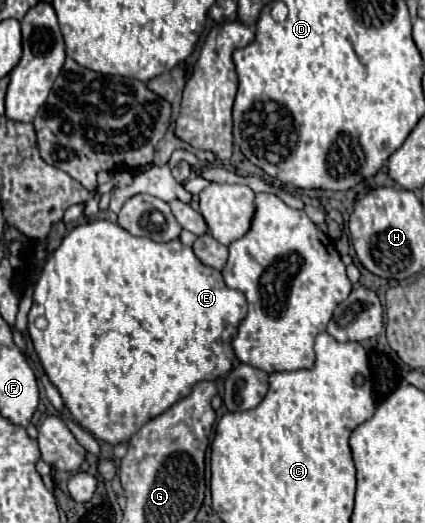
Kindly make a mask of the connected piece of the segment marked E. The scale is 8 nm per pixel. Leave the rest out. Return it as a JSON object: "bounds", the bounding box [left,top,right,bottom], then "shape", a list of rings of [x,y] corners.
{"bounds":[28,220,246,444],"shape":[[[92,220],[88,224],[74,226],[60,242],[60,246],[48,256],[44,262],[42,274],[34,286],[34,302],[28,312],[28,334],[32,338],[34,350],[38,354],[38,360],[50,378],[50,382],[58,388],[66,408],[70,410],[72,418],[94,438],[104,440],[108,444],[128,442],[134,432],[138,432],[148,420],[160,416],[166,412],[174,402],[182,400],[190,394],[192,386],[200,380],[218,380],[232,368],[234,352],[232,352],[232,338],[236,336],[238,322],[246,316],[246,300],[244,294],[238,290],[232,290],[224,284],[222,274],[206,264],[202,264],[190,246],[184,246],[180,240],[170,242],[154,242],[150,238],[132,236],[118,224],[112,224],[108,220]]]}

